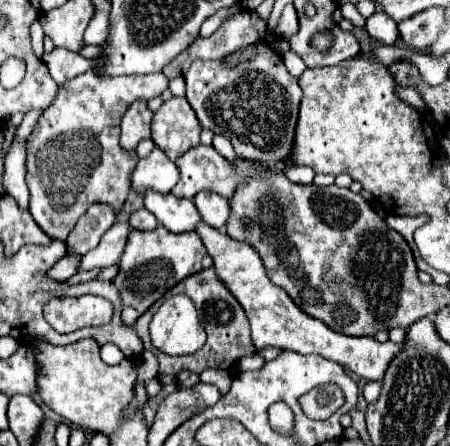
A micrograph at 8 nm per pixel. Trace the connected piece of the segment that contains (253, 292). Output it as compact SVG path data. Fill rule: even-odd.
M204 222L198 224L196 232L202 236L204 246L214 260L214 268L216 268L220 280L228 286L228 290L234 294L234 298L246 310L246 316L252 326L252 344L254 344L256 352L260 352L262 348L268 348L268 346L278 346L278 348L294 350L300 354L320 354L328 360L348 366L352 372L356 372L358 376L362 376L366 380L380 380L384 376L390 360L404 348L404 344L376 342L370 336L360 336L360 338L344 336L340 332L326 328L324 322L310 318L306 312L302 312L292 302L292 298L286 294L286 290L282 290L270 282L260 254L250 244L232 240L226 232L218 232L216 228L206 226Z

